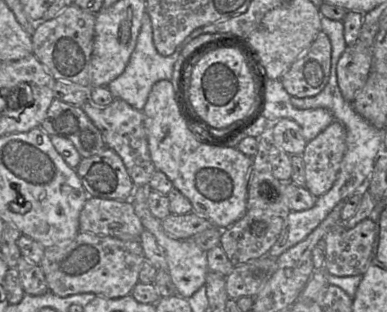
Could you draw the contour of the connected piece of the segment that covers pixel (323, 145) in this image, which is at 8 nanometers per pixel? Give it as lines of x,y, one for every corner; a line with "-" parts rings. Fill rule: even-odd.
334,120
316,138
307,143
302,154
305,188
315,197
334,185
346,152
346,129

